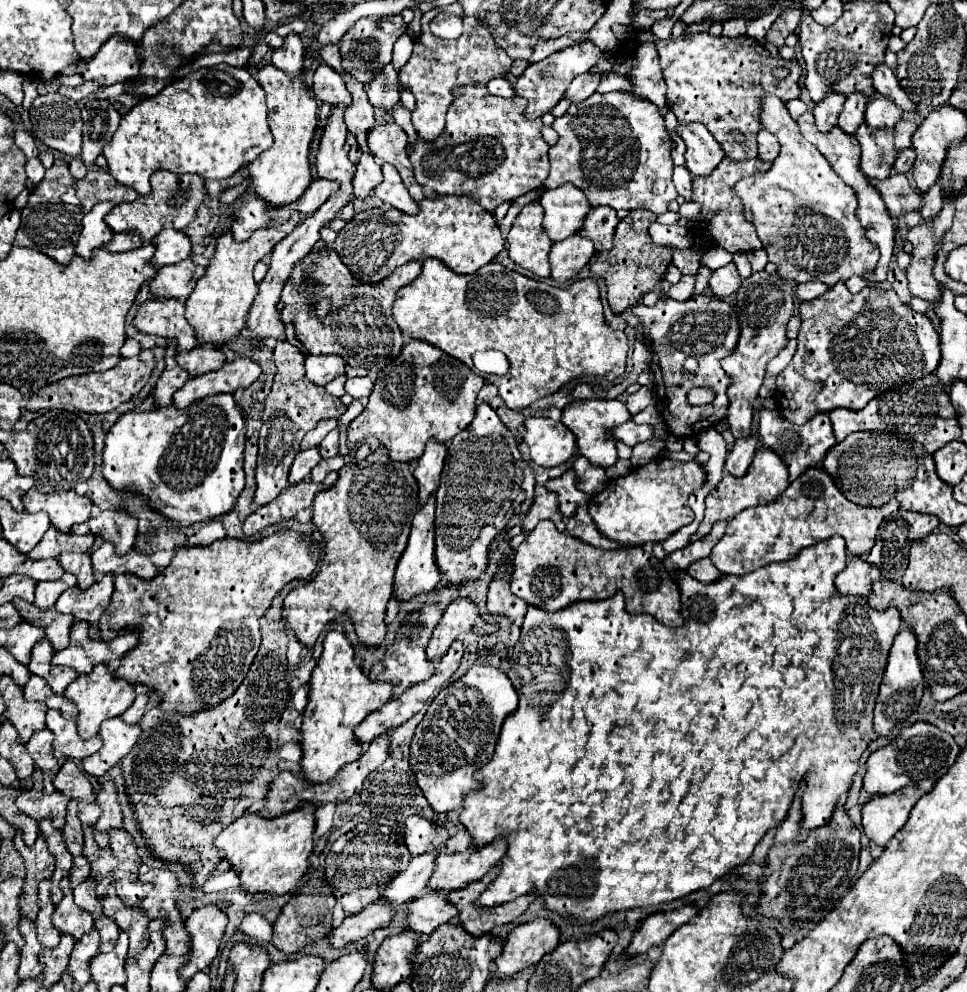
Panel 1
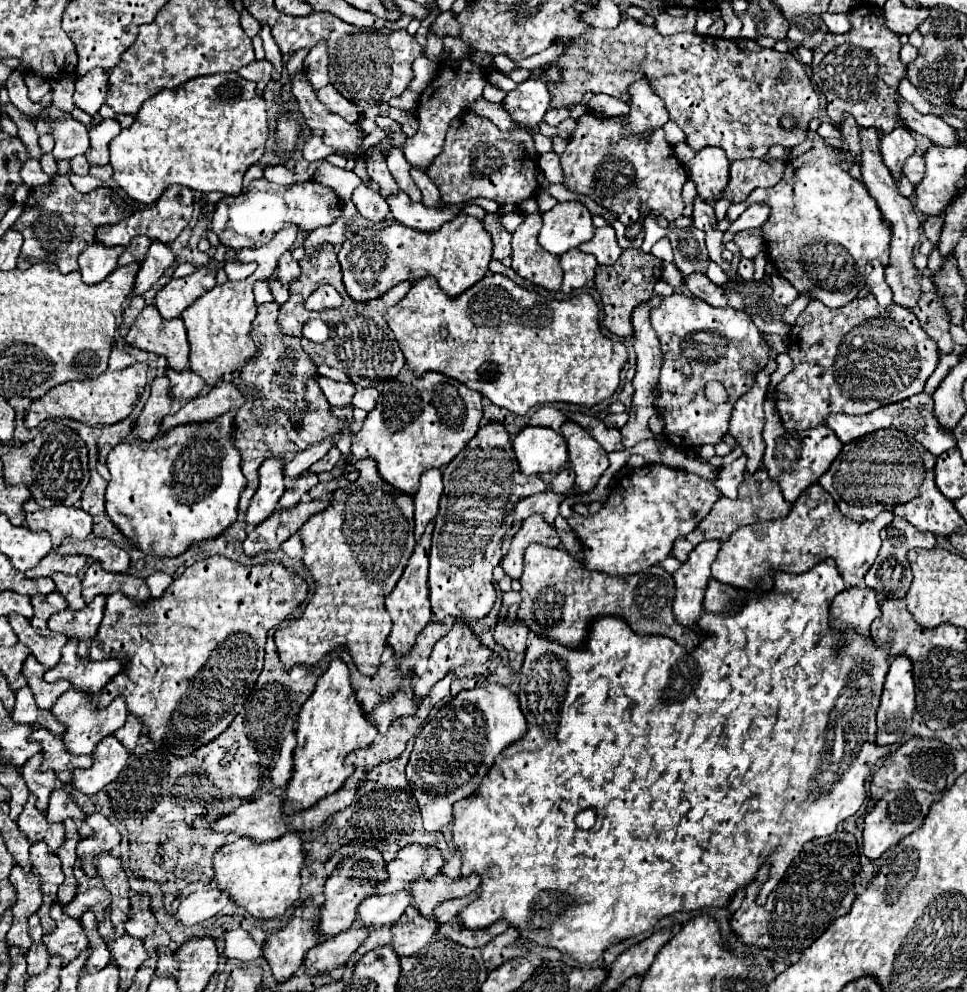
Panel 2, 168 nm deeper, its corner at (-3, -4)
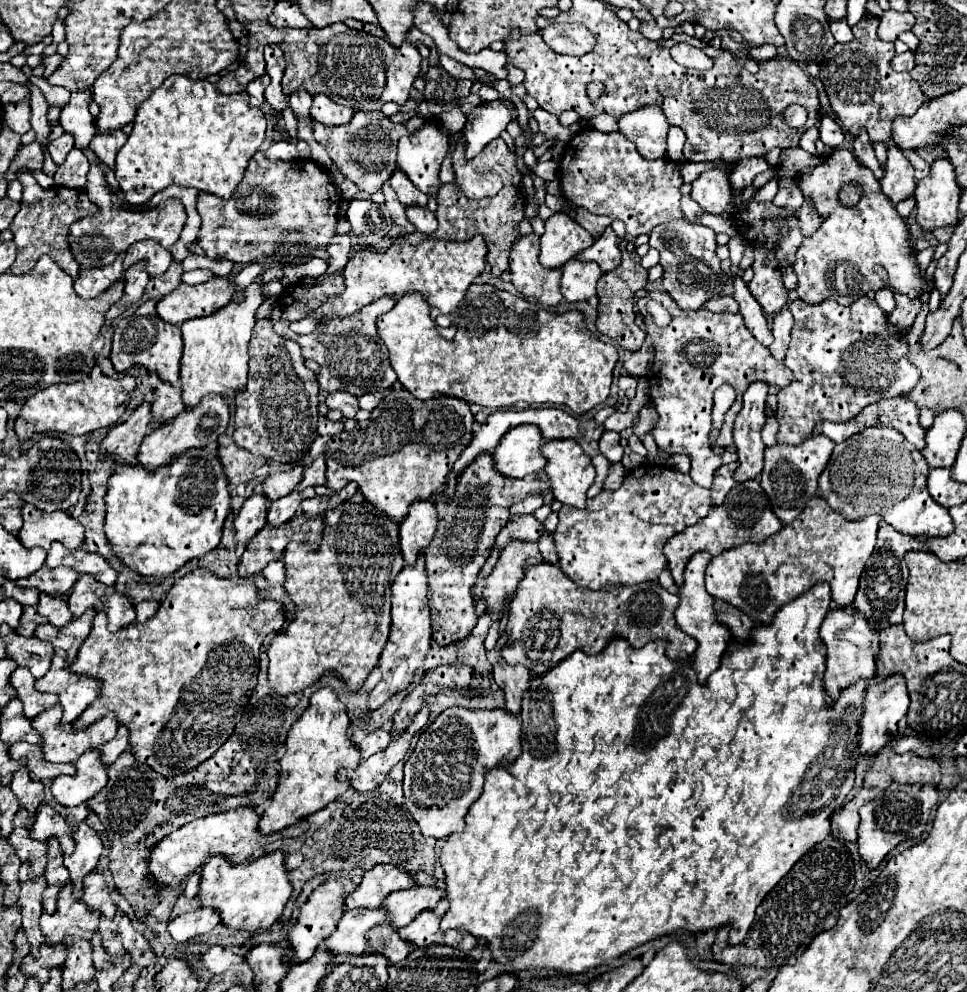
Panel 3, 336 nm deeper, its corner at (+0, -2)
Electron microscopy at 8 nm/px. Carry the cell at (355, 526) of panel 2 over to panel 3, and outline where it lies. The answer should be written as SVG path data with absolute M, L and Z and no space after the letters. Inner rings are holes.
M356 493L348 503L326 513L324 539L318 551L300 543L288 543L282 557L286 569L284 589L296 611L290 625L280 635L274 635L268 647L268 681L276 695L288 697L290 693L304 691L326 671L336 671L350 691L358 691L364 685L370 671L378 665L378 657L390 635L390 585L404 567L398 539L398 525L374 513L374 507L368 507L362 495Z

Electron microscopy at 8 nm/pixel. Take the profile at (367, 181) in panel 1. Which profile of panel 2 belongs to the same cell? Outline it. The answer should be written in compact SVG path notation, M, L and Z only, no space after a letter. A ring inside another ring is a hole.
M371 181L369 183L361 183L355 191L353 191L353 203L357 207L357 211L371 219L373 223L379 223L387 217L387 211L389 211L389 205L385 201L385 197L379 193L379 191L373 191L371 189Z

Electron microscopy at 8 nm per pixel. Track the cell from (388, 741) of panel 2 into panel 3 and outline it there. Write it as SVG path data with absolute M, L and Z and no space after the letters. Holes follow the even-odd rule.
M416 723L410 725L400 739L394 739L388 745L388 749L384 749L384 751L372 755L370 759L362 761L356 771L339 769L337 779L341 782L348 779L350 787L354 787L358 793L370 793L370 791L374 791L388 777L390 769L406 757L414 735L418 735L420 731L422 731L420 725L416 725Z

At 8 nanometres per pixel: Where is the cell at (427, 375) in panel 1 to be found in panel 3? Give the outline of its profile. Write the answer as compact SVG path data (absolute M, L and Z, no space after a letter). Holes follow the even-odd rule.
M390 389L390 393L384 397L386 405L376 407L372 415L358 423L354 431L342 431L334 435L326 445L326 487L332 491L344 489L350 481L358 483L360 493L364 495L364 501L374 505L378 513L386 515L394 523L402 523L408 515L408 507L416 501L428 501L436 491L440 491L446 483L446 475L450 473L454 461L460 457L460 451L470 443L472 439L472 423L474 415L468 409L468 403L462 399L442 397L432 399L428 403L414 399L404 389Z

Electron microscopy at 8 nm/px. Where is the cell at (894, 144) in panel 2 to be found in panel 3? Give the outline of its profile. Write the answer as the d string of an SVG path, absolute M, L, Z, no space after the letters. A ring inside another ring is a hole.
M890 145L888 149L888 161L886 161L886 175L880 179L884 195L892 203L900 203L908 197L912 197L916 183L914 183L914 167L910 161L900 153L896 145Z

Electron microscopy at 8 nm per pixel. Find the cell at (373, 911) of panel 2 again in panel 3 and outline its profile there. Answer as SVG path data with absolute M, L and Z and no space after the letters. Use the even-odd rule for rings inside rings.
M384 909L346 911L334 933L324 941L324 949L332 955L362 955L366 949L364 935L378 923L386 923Z

